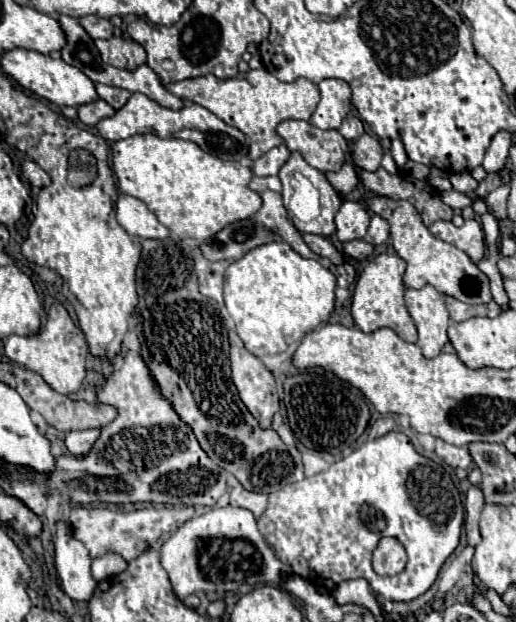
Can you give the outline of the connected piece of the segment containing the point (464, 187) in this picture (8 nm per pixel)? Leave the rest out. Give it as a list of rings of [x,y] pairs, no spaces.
[[[453,173],[453,175],[449,175],[449,181],[451,181],[453,189],[459,193],[473,193],[479,185],[469,173]]]

